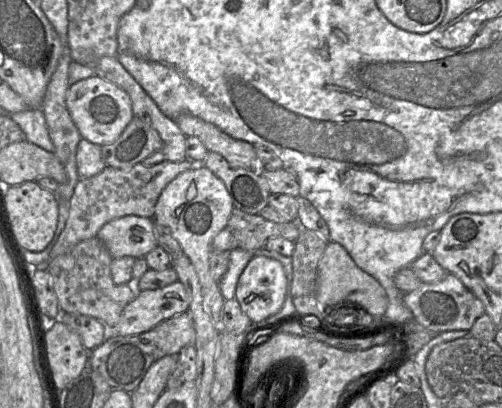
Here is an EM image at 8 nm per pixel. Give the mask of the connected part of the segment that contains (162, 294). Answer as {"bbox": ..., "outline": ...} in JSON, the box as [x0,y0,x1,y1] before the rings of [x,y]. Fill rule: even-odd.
{"bbox":[109,280,190,336],"outline":[[[178,280],[164,288],[137,292],[136,297],[124,308],[118,324],[109,328],[109,336],[131,336],[147,332],[163,321],[188,311],[190,295]]]}

